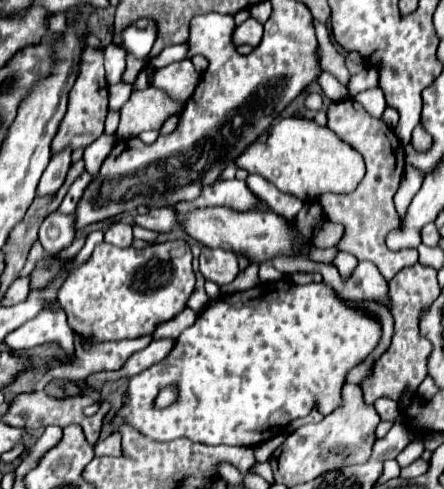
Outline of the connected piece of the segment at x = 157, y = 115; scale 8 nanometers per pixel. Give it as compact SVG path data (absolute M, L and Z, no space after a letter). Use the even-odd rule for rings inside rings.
M154 86L142 92L134 92L120 112L120 126L116 136L118 140L128 140L144 130L160 130L162 124L170 116L178 116L182 108L182 102L170 100L164 90Z

